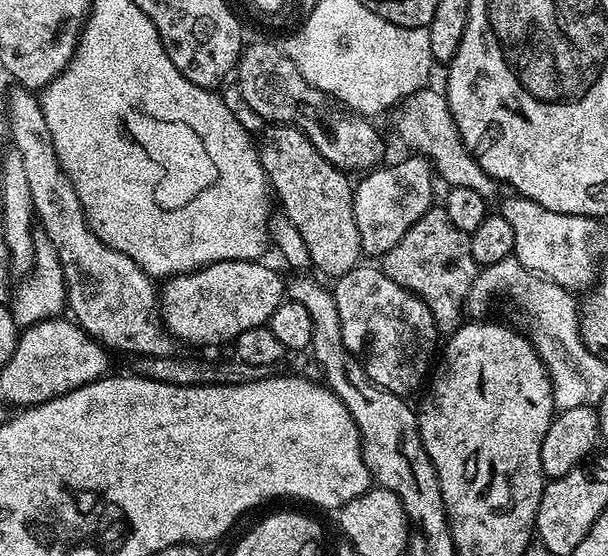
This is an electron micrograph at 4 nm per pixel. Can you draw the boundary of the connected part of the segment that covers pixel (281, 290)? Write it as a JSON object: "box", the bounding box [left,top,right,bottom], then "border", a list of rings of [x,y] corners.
{"box":[159,261,286,345],"border":[[[219,261],[191,273],[177,273],[159,290],[163,326],[177,342],[188,345],[224,345],[235,342],[242,331],[267,325],[286,297],[286,281],[268,265],[254,261]]]}

